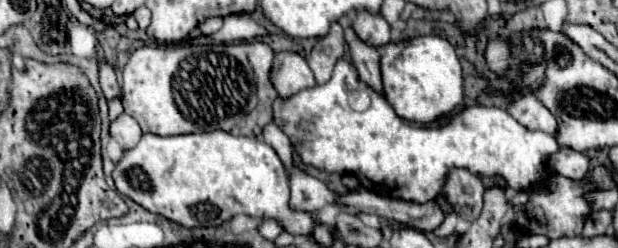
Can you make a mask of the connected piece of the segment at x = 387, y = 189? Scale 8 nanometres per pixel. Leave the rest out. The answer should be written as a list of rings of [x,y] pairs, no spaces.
[[[342,58],[336,62],[332,78],[326,84],[300,90],[300,94],[294,94],[292,98],[278,96],[274,100],[274,122],[290,138],[302,164],[336,174],[354,174],[366,190],[418,204],[434,200],[442,192],[452,168],[468,168],[482,176],[500,176],[510,188],[528,190],[530,186],[548,178],[546,156],[558,150],[558,142],[552,136],[524,128],[506,110],[480,104],[462,108],[456,116],[448,118],[442,126],[436,128],[412,126],[412,122],[402,120],[394,112],[382,94],[364,84],[358,78],[356,68]]]

